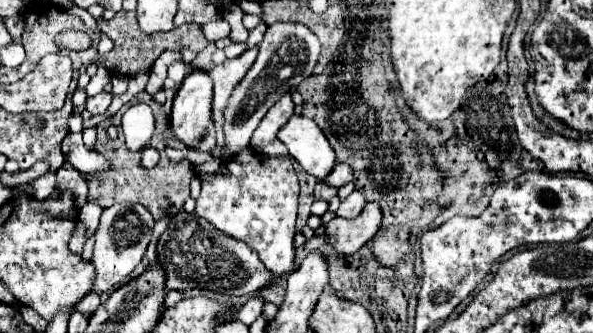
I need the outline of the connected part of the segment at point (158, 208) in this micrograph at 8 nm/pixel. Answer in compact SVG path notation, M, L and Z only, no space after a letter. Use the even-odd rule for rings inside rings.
M133 98L130 103L124 105L111 120L105 120L100 122L97 127L97 143L95 150L101 153L105 157L111 159L113 163L113 169L107 171L107 173L97 173L97 175L91 175L87 179L89 183L89 201L95 201L99 203L103 209L105 207L111 207L113 203L123 203L123 201L129 201L129 203L141 203L147 207L155 219L161 219L165 209L169 207L169 203L175 203L177 211L183 207L183 201L189 197L189 181L191 177L195 175L193 171L193 165L189 165L189 161L185 163L173 163L169 157L165 157L165 145L167 145L167 139L171 135L171 127L169 127L169 117L165 115L163 107L157 105L153 99L147 99L146 102L153 107L153 115L155 115L155 135L153 135L153 147L161 153L161 161L157 167L153 169L145 169L141 167L141 155L139 153L133 153L133 151L127 151L125 147L125 138L121 134L121 140L109 140L107 136L107 129L110 125L114 125L118 128L118 132L121 129L121 118L127 109L136 103L136 98Z

